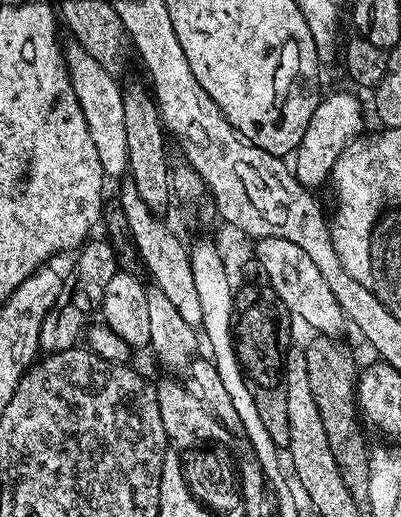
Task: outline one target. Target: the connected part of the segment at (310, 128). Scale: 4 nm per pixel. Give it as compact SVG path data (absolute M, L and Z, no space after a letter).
M333 93L329 97L324 96L313 111L309 125L306 126L305 133L293 155L293 174L296 180L303 187L316 189L315 187L327 183L330 178L333 165L336 164L337 157L345 150L352 140L358 138L365 130L365 117L363 115L363 105L360 99L351 93Z

